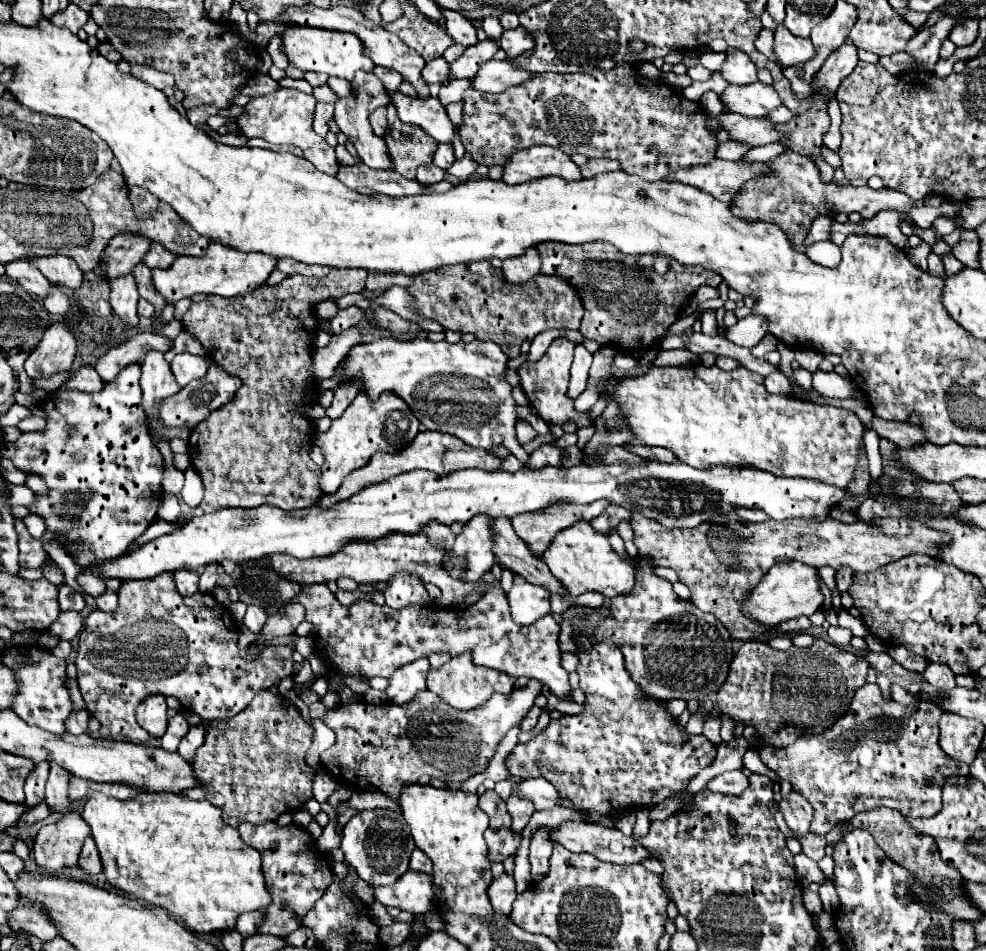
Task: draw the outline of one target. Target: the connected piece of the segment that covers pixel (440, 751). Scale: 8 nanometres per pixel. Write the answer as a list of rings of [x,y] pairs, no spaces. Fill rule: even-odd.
[[[530,680],[510,696],[492,696],[482,708],[470,712],[454,710],[428,690],[418,692],[404,706],[340,704],[324,716],[324,724],[336,734],[336,744],[320,760],[334,778],[348,780],[356,788],[376,788],[392,800],[398,800],[404,784],[414,784],[424,774],[446,784],[464,782],[488,766],[504,734],[524,720],[540,692],[542,684]]]

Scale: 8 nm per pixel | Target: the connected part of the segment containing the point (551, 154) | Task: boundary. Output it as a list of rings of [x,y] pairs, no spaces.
[[[532,146],[512,154],[504,166],[502,180],[506,184],[524,184],[544,176],[560,176],[564,180],[582,180],[580,166],[568,154],[552,146]]]

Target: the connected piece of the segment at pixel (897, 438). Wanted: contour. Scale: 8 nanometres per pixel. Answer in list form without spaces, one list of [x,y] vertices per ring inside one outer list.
[[[874,418],[872,428],[880,436],[892,440],[894,444],[898,444],[902,448],[912,448],[916,444],[926,444],[928,442],[926,436],[924,436],[924,430],[920,426],[916,426],[916,424],[908,424],[908,422],[886,422],[882,418]]]

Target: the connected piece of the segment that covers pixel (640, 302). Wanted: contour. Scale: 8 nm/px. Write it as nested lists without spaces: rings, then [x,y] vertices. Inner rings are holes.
[[[548,242],[538,244],[536,248],[542,256],[540,272],[570,280],[570,284],[578,290],[584,306],[584,318],[578,328],[580,334],[588,340],[596,340],[600,346],[614,346],[632,352],[658,346],[662,340],[660,336],[668,332],[698,286],[718,286],[722,282],[716,272],[688,268],[676,260],[668,260],[666,256],[624,256],[624,252],[604,242]],[[588,260],[596,260],[596,268],[584,268],[584,262]],[[606,262],[612,262],[612,276],[606,276]]]

